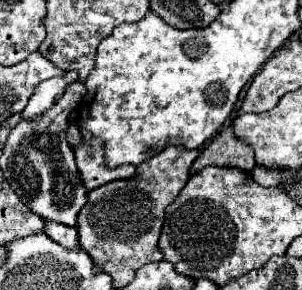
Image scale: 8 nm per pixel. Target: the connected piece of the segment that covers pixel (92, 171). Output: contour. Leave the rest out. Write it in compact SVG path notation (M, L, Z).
M91 138L89 142L83 142L79 146L73 148L75 152L75 164L81 176L83 186L89 190L99 188L107 182L119 180L119 178L131 178L135 175L136 167L131 164L119 166L115 170L105 168L105 160L103 160L103 142L99 138Z

